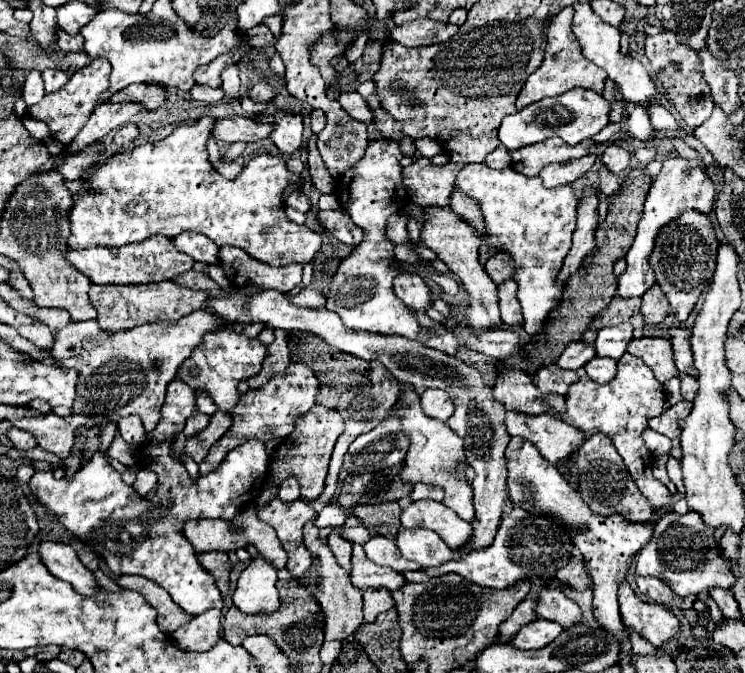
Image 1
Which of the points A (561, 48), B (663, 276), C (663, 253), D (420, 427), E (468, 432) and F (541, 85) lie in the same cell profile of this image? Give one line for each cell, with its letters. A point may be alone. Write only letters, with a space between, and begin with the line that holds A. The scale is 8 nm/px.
A F
B C
D
E

